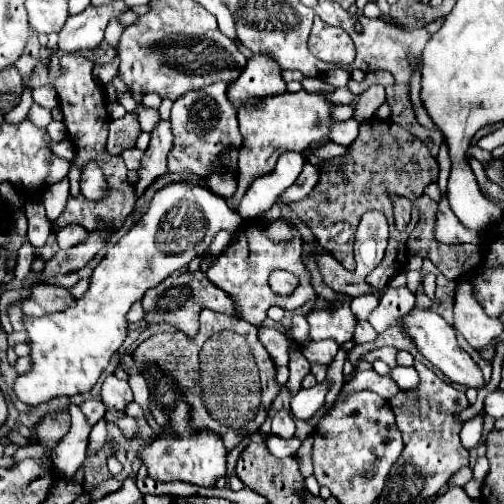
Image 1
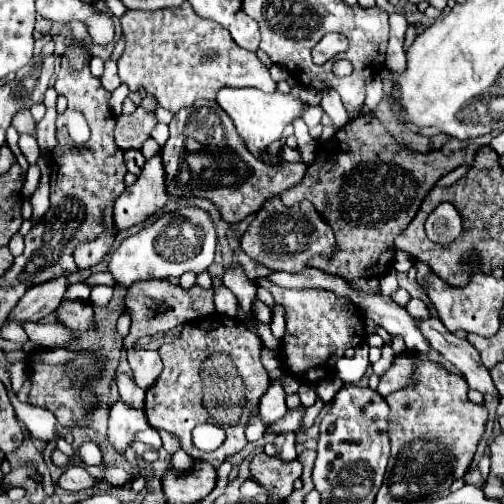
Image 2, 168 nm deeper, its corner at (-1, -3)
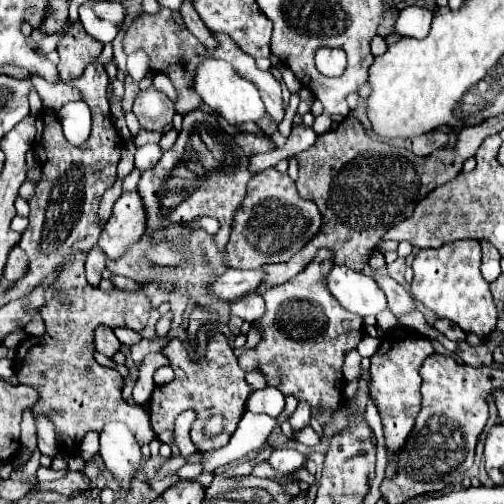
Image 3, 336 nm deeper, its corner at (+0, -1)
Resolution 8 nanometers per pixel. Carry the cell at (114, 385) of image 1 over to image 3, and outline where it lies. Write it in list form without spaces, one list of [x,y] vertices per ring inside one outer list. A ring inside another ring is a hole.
[[[110,422],[100,434],[100,452],[98,452],[114,476],[118,490],[128,492],[132,480],[142,468],[140,446],[134,440],[134,434],[122,422]]]

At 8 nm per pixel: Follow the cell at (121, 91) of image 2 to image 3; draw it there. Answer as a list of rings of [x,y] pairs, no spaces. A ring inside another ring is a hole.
[[[136,50],[136,52],[130,52],[128,54],[128,74],[136,80],[136,82],[140,82],[146,74],[150,74],[152,72],[152,68],[150,68],[150,64],[148,64],[148,54],[146,52],[140,52],[140,50]]]

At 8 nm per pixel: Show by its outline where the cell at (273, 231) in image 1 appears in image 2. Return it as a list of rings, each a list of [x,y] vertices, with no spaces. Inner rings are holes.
[[[271,198],[261,206],[257,218],[245,230],[241,238],[241,248],[259,264],[271,270],[283,270],[297,274],[309,266],[313,256],[331,258],[335,254],[335,236],[329,224],[317,214],[311,202],[299,202],[291,208],[283,206],[279,198]]]

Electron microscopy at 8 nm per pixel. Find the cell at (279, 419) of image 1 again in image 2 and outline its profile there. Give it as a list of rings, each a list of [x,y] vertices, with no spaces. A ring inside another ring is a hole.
[[[289,432],[289,434],[277,434],[277,438],[275,438],[273,444],[277,446],[277,452],[279,452],[277,456],[281,460],[289,462],[289,460],[297,458],[297,452],[295,452],[295,434],[293,432]]]

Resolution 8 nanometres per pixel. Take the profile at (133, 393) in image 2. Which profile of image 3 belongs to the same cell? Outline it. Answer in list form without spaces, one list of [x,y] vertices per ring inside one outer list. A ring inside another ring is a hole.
[[[96,432],[88,433],[82,444],[79,446],[79,455],[85,459],[90,459],[93,455],[98,453],[99,450],[99,434]]]

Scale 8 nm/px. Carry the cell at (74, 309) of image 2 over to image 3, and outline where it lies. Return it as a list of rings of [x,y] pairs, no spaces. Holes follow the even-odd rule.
[[[108,326],[96,328],[96,350],[106,358],[112,358],[120,350],[120,340],[114,336],[112,328]]]

